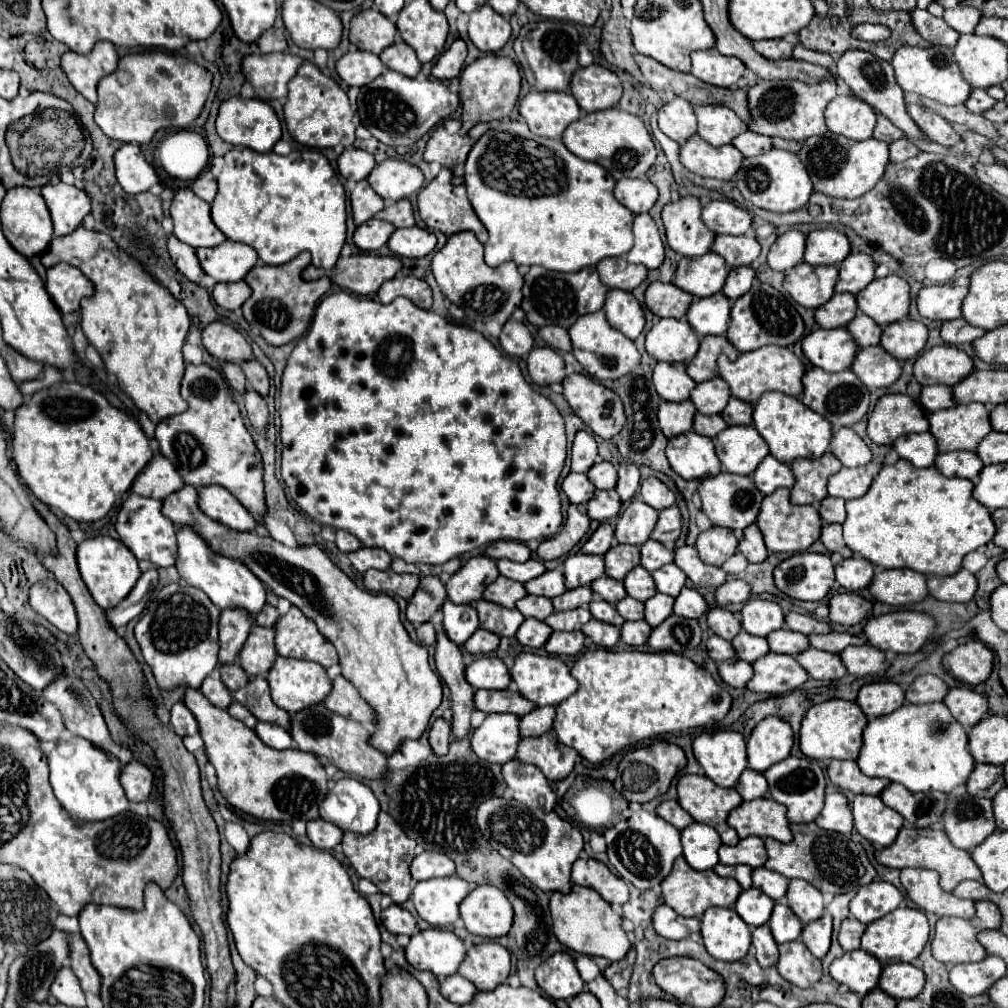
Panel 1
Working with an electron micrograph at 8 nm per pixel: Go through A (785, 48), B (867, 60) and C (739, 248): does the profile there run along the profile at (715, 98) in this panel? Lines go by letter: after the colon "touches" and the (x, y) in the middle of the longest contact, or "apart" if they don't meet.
A: apart
B: apart
C: apart

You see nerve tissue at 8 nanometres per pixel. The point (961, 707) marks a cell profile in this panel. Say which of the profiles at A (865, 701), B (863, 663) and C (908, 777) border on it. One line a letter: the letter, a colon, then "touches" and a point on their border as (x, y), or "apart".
A: apart
B: apart
C: touches (955, 718)

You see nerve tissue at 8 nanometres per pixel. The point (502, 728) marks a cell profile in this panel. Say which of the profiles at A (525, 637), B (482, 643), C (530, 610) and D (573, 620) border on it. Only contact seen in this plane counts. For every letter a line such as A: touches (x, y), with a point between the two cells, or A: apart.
A: apart
B: apart
C: apart
D: apart

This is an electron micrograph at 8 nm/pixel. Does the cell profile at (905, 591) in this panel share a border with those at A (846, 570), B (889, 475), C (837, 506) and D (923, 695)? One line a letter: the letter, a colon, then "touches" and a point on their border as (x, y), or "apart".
A: touches (872, 578)
B: touches (904, 567)
C: apart
D: apart

